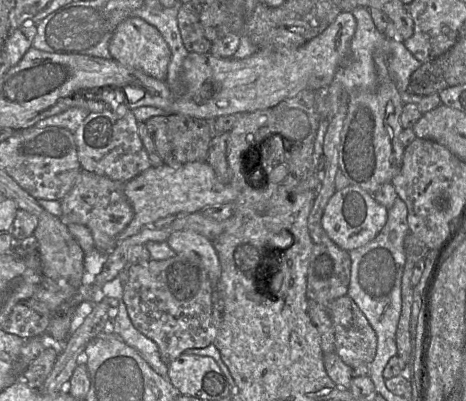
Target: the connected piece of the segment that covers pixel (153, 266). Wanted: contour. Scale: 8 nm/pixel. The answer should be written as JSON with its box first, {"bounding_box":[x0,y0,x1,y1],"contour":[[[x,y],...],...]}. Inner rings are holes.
{"bounding_box":[123,254,214,365],"contour":[[[175,254],[165,260],[150,259],[130,265],[127,272],[129,277],[124,285],[123,300],[130,319],[135,328],[157,344],[160,356],[167,365],[188,349],[205,348],[214,343],[213,285],[198,258]]]}

